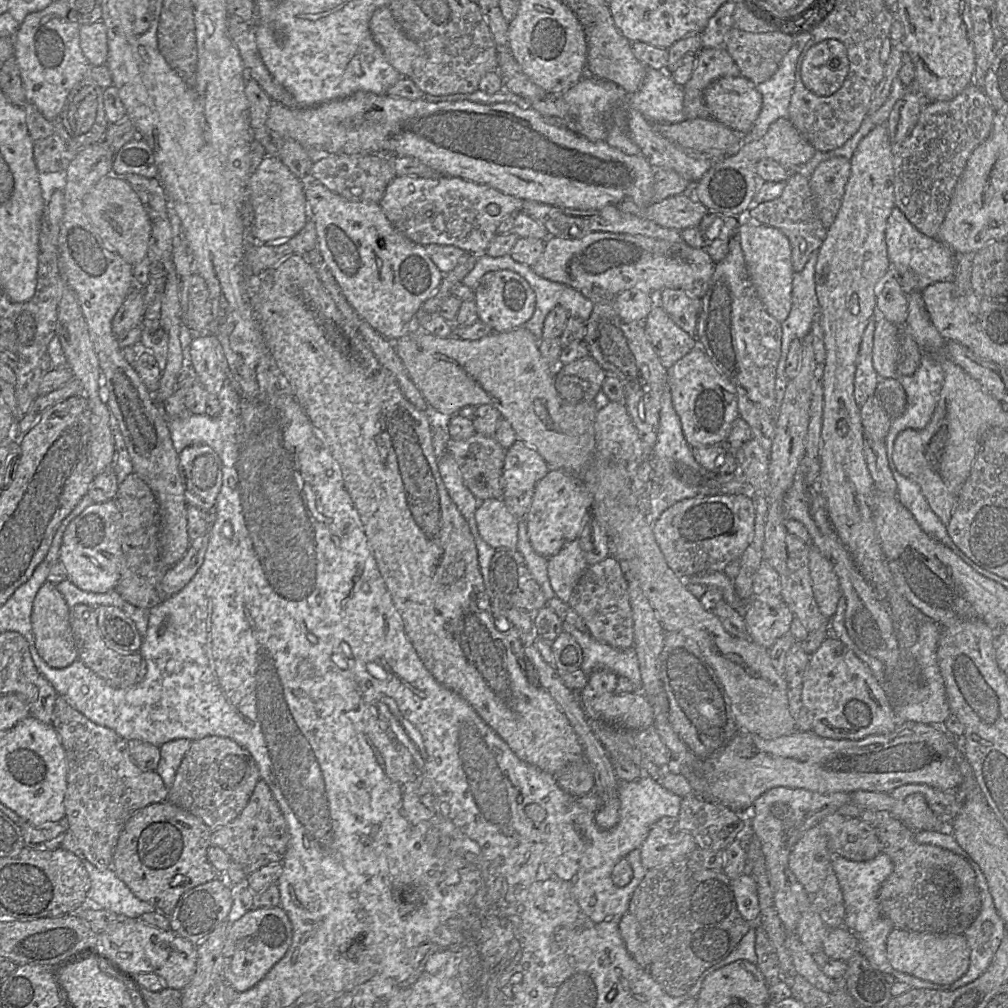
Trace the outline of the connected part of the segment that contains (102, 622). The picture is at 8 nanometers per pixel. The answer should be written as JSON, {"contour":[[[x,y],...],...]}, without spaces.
{"contour":[[[115,606],[96,607],[97,623],[106,645],[121,654],[139,653],[142,639],[134,621]]]}

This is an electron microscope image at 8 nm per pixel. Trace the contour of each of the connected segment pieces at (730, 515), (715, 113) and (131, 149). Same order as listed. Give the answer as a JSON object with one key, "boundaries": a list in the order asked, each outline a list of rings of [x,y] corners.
{"boundaries":[[[[750,493],[698,496],[681,500],[665,510],[654,521],[653,533],[667,565],[677,576],[685,579],[705,572],[722,572],[729,562],[739,560],[753,535],[754,522],[755,497]]],[[[741,75],[715,80],[704,90],[703,98],[709,118],[743,135],[752,129],[762,106],[756,84]]],[[[137,137],[119,149],[114,156],[111,174],[118,176],[136,174],[146,178],[157,177],[158,168],[148,143]]]]}

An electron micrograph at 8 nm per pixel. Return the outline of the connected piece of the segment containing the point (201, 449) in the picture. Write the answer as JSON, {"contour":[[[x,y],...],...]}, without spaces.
{"contour":[[[208,445],[188,446],[179,453],[179,469],[187,505],[213,511],[222,483],[222,462],[217,453]]]}

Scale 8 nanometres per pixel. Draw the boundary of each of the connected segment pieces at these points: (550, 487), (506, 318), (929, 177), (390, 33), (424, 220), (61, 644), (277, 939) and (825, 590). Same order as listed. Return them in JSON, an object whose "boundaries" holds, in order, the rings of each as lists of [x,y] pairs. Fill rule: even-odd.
{"boundaries":[[[[550,469],[537,483],[530,510],[523,519],[533,550],[549,559],[568,543],[577,540],[592,503],[592,495],[575,476],[564,470]]],[[[498,270],[484,274],[474,289],[478,320],[486,324],[492,333],[501,333],[523,327],[535,309],[535,293],[519,274]]],[[[970,84],[951,100],[923,101],[918,122],[911,135],[903,142],[892,143],[895,206],[927,237],[937,238],[957,181],[972,151],[990,135],[995,114],[982,88]]],[[[388,7],[374,11],[369,29],[388,62],[402,77],[411,77],[413,64],[423,55],[423,49],[404,33]]],[[[396,176],[379,206],[393,227],[411,242],[455,246],[468,254],[484,254],[497,236],[500,222],[522,211],[523,201],[489,186],[460,178]]],[[[46,582],[38,591],[32,611],[32,627],[36,649],[44,662],[55,669],[64,669],[78,659],[78,651],[70,625],[70,607],[56,585]]],[[[281,906],[254,907],[231,921],[223,948],[223,979],[237,992],[255,986],[288,951],[292,925]]],[[[809,545],[809,571],[819,611],[829,620],[841,598],[839,581],[831,561],[814,545]]]]}

